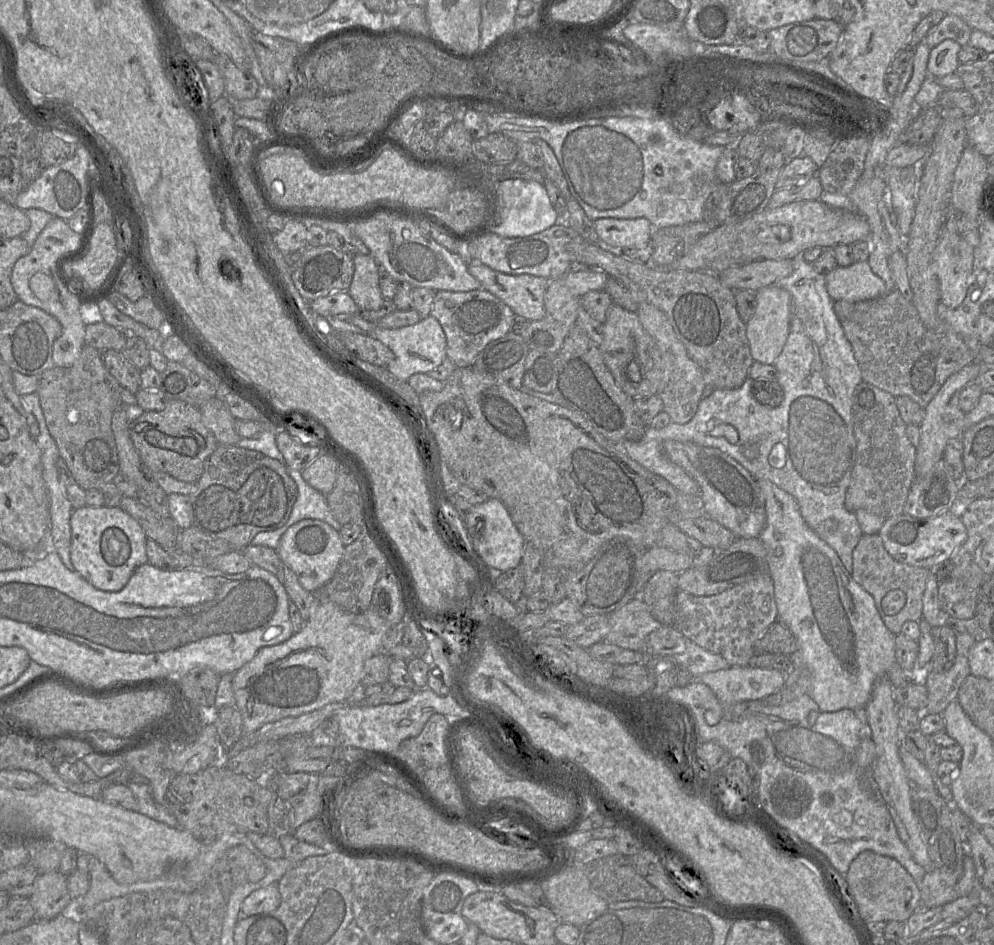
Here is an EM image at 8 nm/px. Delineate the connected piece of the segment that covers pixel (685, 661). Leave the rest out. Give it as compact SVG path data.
M690 642L683 653L671 657L674 657L678 666L685 666L696 678L707 672L730 667L730 664L722 656L710 652L693 642Z

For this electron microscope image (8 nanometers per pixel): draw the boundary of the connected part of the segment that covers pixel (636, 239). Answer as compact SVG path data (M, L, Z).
M599 218L593 221L599 239L617 249L645 247L650 243L653 226L647 218Z

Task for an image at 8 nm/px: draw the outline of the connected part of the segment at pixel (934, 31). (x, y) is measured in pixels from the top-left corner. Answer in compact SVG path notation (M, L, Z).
M946 14L935 26L931 27L923 40L930 49L946 39L957 42L961 47L967 45L973 29L960 17Z

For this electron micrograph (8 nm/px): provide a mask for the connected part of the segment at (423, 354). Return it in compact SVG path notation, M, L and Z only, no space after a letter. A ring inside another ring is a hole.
M358 314L332 318L345 319L386 345L394 354L394 359L386 368L402 381L408 381L410 376L416 373L427 374L447 358L447 342L444 330L439 321L431 315L420 319L416 324L395 329L377 327L374 323L360 318Z

